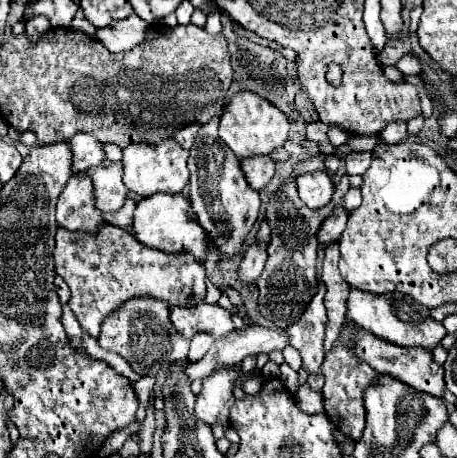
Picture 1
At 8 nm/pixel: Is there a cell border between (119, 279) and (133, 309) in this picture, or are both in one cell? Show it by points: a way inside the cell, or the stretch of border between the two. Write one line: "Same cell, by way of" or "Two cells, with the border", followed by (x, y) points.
Two cells, with the border (107, 318), (115, 308), (120, 307), (127, 300), (137, 299), (141, 296), (151, 296), (151, 298), (159, 300)

